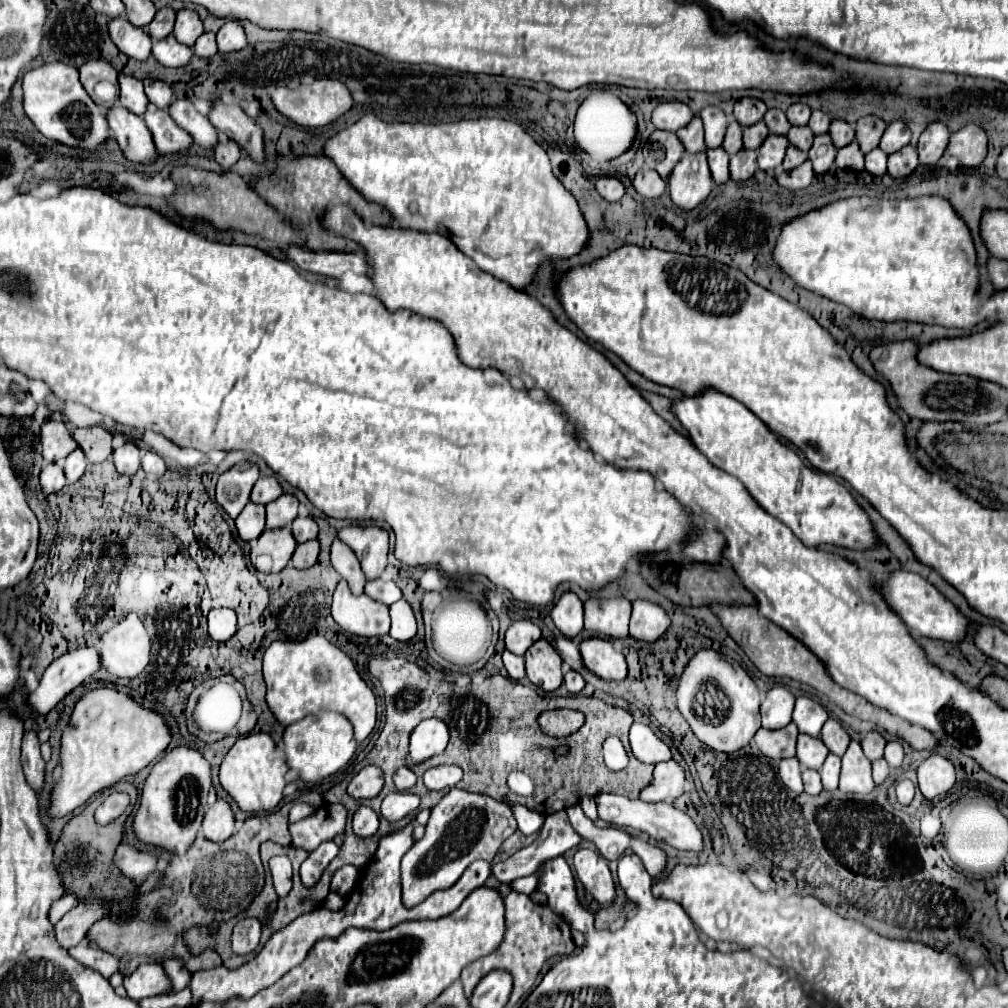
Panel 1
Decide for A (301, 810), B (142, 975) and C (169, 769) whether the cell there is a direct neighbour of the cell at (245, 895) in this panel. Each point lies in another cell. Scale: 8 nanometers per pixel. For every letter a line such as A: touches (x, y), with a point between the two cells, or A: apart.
A: touches (288, 813)
B: touches (142, 964)
C: touches (187, 849)

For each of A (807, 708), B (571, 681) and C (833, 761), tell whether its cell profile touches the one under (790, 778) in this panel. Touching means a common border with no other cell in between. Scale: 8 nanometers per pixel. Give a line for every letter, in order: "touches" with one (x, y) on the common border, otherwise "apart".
A: apart
B: apart
C: apart

